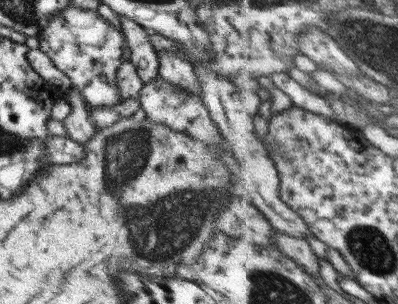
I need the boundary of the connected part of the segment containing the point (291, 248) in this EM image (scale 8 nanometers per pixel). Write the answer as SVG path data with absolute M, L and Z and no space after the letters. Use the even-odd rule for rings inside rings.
M278 231L274 240L276 240L277 247L301 263L313 276L320 275L322 271L320 257L316 255L312 245L306 239L292 237L284 231Z

